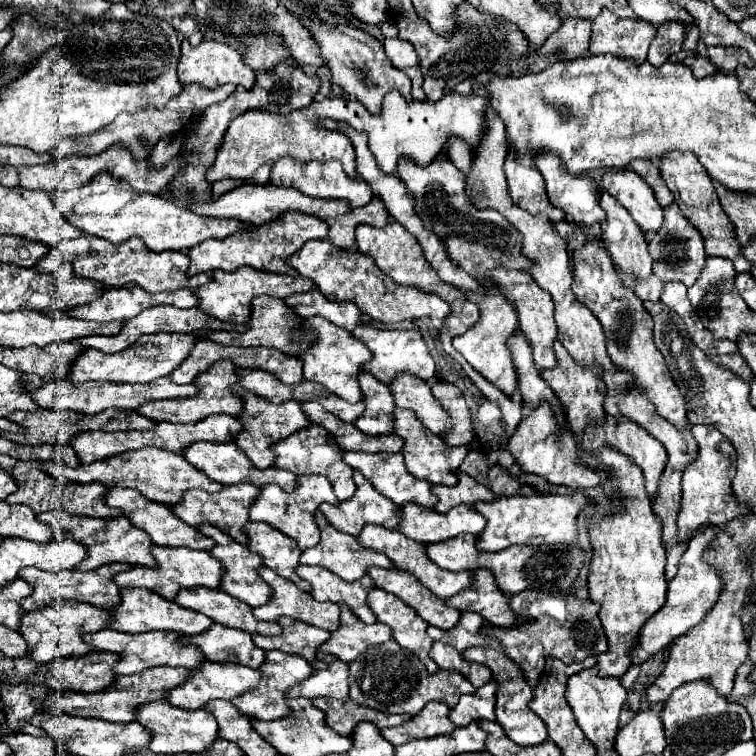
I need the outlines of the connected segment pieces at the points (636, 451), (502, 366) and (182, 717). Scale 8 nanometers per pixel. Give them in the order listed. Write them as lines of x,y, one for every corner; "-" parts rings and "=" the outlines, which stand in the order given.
606,415
606,419
602,423
594,423
594,421
588,423
588,427
584,427
584,435
582,435
582,447
584,447
584,451
596,453
596,451
600,451
602,445
610,445
616,451
632,457
636,461
636,465
642,469
642,473
650,475
648,479
644,479
646,491
650,495
656,493
656,485
658,485
658,479
660,479
658,475
662,475
664,465
668,461
668,455
666,455
666,451
664,451
664,447
662,447
660,441
652,439
652,435
648,435
648,431
644,431
638,423
632,423
630,419
624,419
624,415
622,417
=
492,287
492,291
488,291
488,295
472,293
472,295
468,295
468,299
480,307
480,319
464,335
452,339
452,345
456,351
460,351
464,355
464,359
482,377
486,377
490,383
494,383
494,387
498,387
502,393
512,397
516,393
518,383
516,383
516,371
514,371
512,355
508,353
506,341
508,341
508,335
512,335
518,329
516,311
512,309
510,301
494,287
=
164,701
144,703
144,707
140,707
140,715
136,715
136,721
152,731
152,743
148,749
154,753
202,753
218,739
216,719
208,711
186,711

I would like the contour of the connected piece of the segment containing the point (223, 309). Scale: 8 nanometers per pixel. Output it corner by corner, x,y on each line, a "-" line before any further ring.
238,267
238,271
212,271
212,281
204,287
198,287
194,293
198,295
196,307
200,311
206,311
208,315
214,315
220,321
234,323
234,325
244,325
250,317
250,303
258,295
270,295
284,299
292,293
304,293
310,291
312,283
310,279
304,277
290,277
290,275
276,275
276,273
266,273
258,271
254,267

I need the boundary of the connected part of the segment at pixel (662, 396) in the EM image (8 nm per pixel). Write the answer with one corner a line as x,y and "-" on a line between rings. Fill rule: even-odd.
574,233
566,241
568,255
572,263
572,291
576,299
588,307
600,325
604,327
606,341
608,341
608,355
612,357
614,365
624,367
634,373
634,383
648,391
648,397
656,405
656,411
668,419
670,423
676,423
676,427
686,427
686,401
672,383
672,377
668,373
668,367
664,363
664,357
654,347
652,341
652,317
642,307
642,301
636,297
632,289
628,289
620,277
616,275
612,267
612,259
608,251
598,241
586,239
584,233

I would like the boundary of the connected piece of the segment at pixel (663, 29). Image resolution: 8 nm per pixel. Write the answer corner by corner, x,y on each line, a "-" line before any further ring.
664,23
658,27
658,35
650,45
650,53
648,53
648,61
654,67
660,67
662,63
668,61
668,57
672,53
682,51
682,43
684,43
684,33
686,33
686,25
682,23

